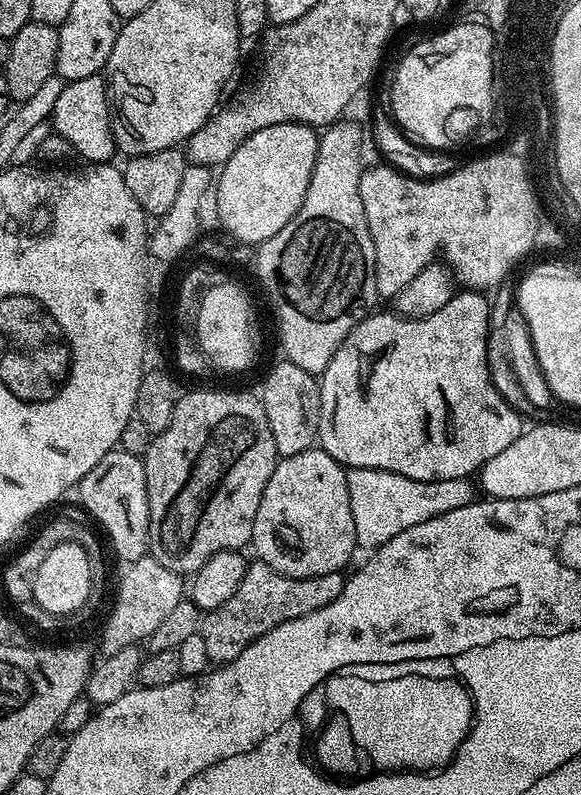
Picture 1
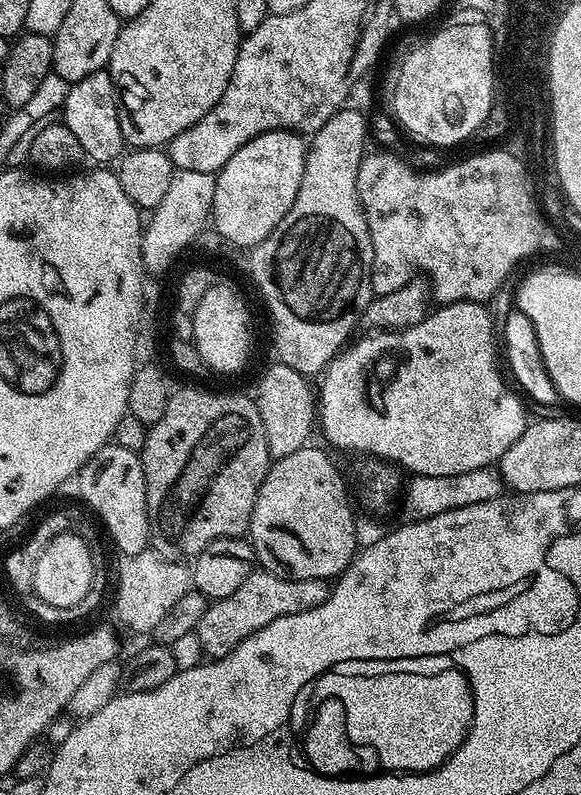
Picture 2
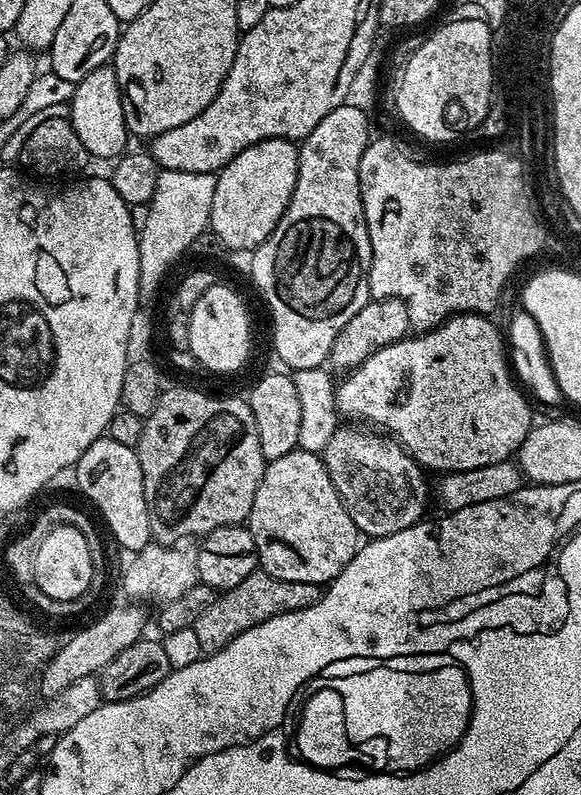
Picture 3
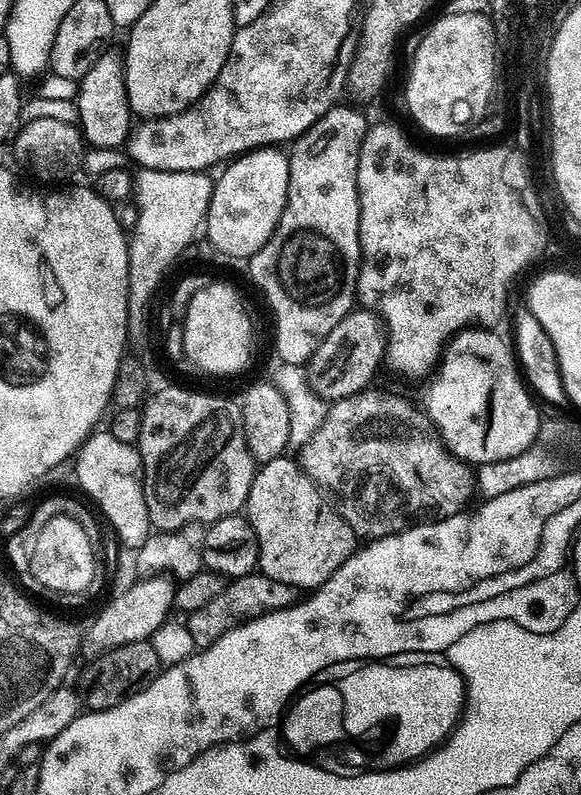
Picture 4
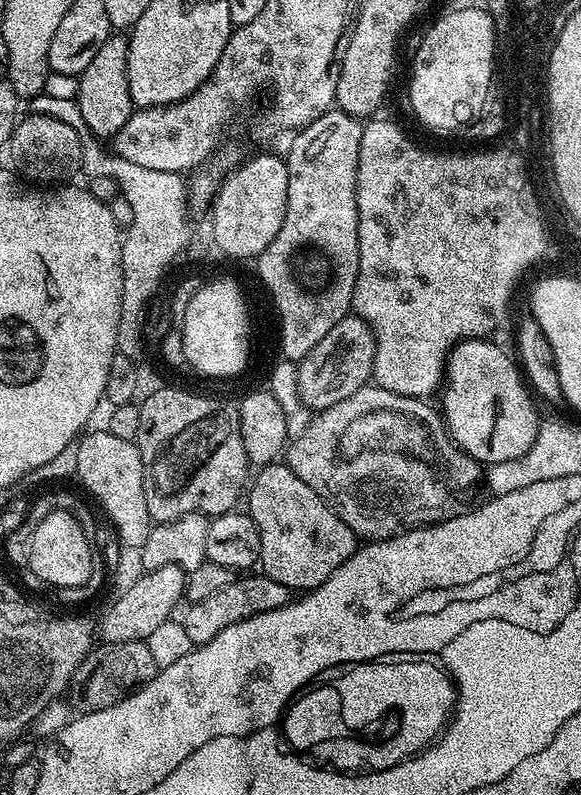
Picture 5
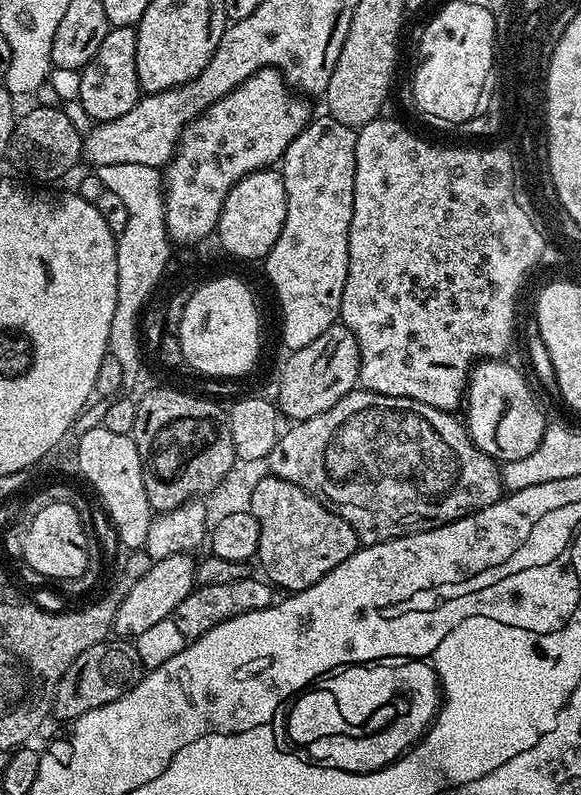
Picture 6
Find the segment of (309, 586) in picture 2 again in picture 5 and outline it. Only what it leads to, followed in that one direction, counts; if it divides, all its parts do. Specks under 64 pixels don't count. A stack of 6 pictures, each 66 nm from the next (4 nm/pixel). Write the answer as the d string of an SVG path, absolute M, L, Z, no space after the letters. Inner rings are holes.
M256 574L241 575L230 582L230 586L202 598L202 602L194 602L185 607L182 623L193 646L210 642L210 638L218 638L218 634L226 630L226 626L234 626L251 616L278 610L283 604L289 603L290 590L282 586L282 582L274 582L274 578L263 574L252 575Z

